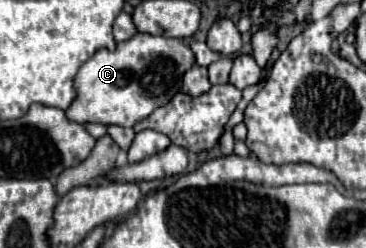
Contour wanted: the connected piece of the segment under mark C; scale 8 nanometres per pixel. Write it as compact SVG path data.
M137 32L133 38L119 42L113 52L99 50L79 68L75 76L77 98L67 108L67 118L79 124L99 122L105 126L135 126L181 90L183 74L193 64L195 54L181 38Z

